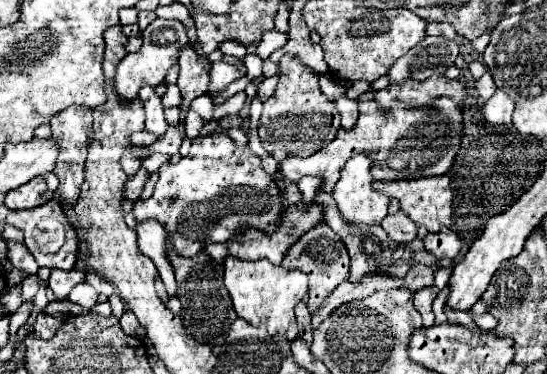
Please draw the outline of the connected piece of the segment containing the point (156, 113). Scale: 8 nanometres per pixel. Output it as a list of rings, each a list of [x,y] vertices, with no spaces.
[[[142,86],[138,96],[146,110],[146,130],[152,132],[154,136],[162,138],[164,132],[168,130],[168,122],[164,120],[164,108],[162,108],[160,96],[154,92],[152,86]]]

